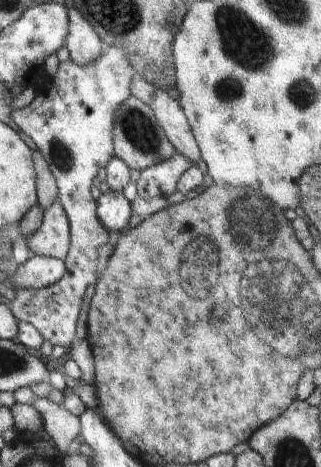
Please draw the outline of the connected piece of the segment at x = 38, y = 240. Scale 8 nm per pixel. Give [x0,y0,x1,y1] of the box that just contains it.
[26,202,72,261]

